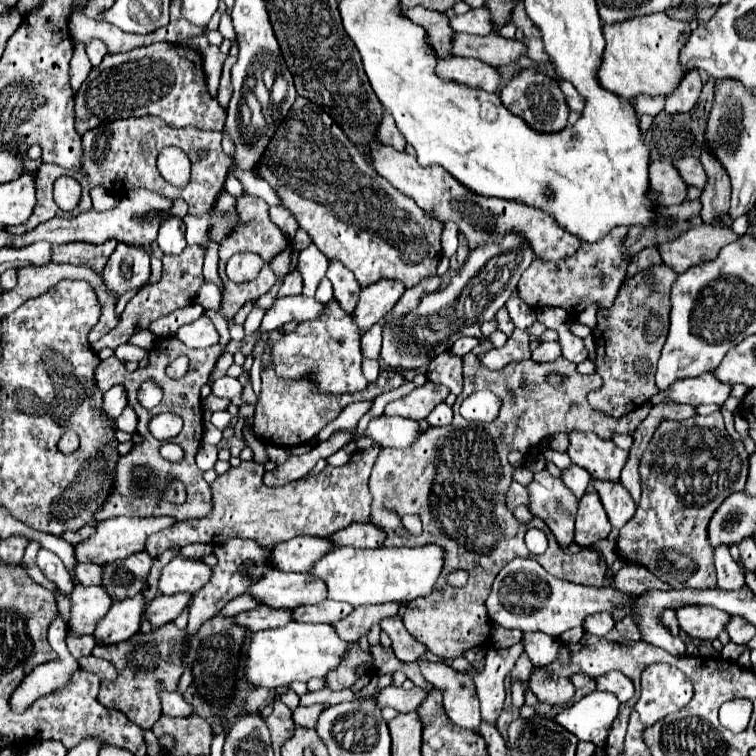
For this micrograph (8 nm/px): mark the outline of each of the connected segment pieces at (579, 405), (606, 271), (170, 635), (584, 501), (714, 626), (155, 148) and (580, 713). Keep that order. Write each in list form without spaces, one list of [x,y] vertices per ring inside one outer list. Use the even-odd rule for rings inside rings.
[[[474,353],[464,355],[462,361],[464,391],[452,407],[454,421],[448,427],[430,427],[408,449],[382,449],[370,475],[372,523],[388,533],[384,545],[416,547],[436,543],[446,549],[446,567],[434,591],[428,597],[410,601],[402,615],[410,635],[424,643],[434,655],[444,659],[458,659],[464,657],[464,653],[472,647],[490,645],[488,641],[492,625],[486,613],[486,597],[498,571],[514,557],[536,559],[550,575],[566,581],[594,587],[604,585],[606,567],[598,565],[598,553],[585,548],[582,553],[566,555],[542,519],[522,525],[506,509],[506,489],[510,487],[512,475],[516,471],[516,467],[508,461],[508,453],[522,451],[528,455],[530,451],[536,451],[538,455],[538,445],[558,431],[594,431],[602,439],[612,439],[614,435],[622,433],[632,435],[636,425],[642,423],[652,409],[652,405],[646,403],[622,415],[620,419],[594,411],[588,405],[586,395],[588,391],[598,389],[602,379],[598,373],[580,375],[576,365],[564,357],[558,357],[550,363],[536,363],[532,359],[516,361],[498,371],[484,367]],[[550,371],[564,373],[568,377],[566,383],[560,387],[548,385],[544,377]],[[472,389],[488,389],[500,397],[502,407],[494,421],[474,423],[466,421],[458,413],[462,399],[468,397]],[[510,391],[514,397],[510,397]],[[414,513],[418,513],[422,519],[424,531],[420,535],[412,535],[402,525],[402,517]],[[530,527],[540,527],[548,535],[550,547],[544,555],[532,555],[528,551],[524,535]],[[490,531],[494,531],[494,535]],[[458,569],[468,573],[468,583],[464,587],[452,587],[446,583],[446,575]]]
[[[616,227],[602,241],[592,245],[582,243],[576,255],[556,263],[534,259],[530,269],[526,269],[526,273],[522,273],[520,277],[520,283],[518,283],[520,299],[534,309],[550,305],[550,307],[562,307],[570,315],[576,315],[590,303],[598,303],[602,309],[612,307],[618,295],[618,289],[624,281],[626,265],[630,261],[630,257],[622,249],[622,237],[626,233],[628,233],[626,227],[622,229]]]
[[[216,615],[206,621],[192,637],[186,633],[186,629],[178,629],[174,623],[168,623],[148,635],[136,633],[128,641],[116,645],[96,645],[92,653],[96,657],[112,661],[120,673],[116,681],[102,681],[98,701],[106,707],[124,711],[138,727],[150,729],[160,715],[160,699],[156,693],[158,681],[162,681],[168,691],[174,691],[186,667],[192,667],[196,693],[218,715],[222,715],[224,709],[230,705],[232,689],[236,689],[238,663],[242,661],[246,635],[248,629],[244,625],[238,625],[234,617]]]
[[[596,491],[586,493],[578,501],[578,515],[576,515],[576,535],[574,543],[588,547],[600,539],[606,539],[612,531],[612,525],[606,517],[606,511],[600,503],[600,497]]]
[[[686,605],[676,609],[680,629],[684,629],[694,639],[716,639],[726,627],[726,619],[732,615],[706,605]]]
[[[158,117],[112,121],[112,123],[106,123],[106,125],[98,125],[98,127],[90,129],[88,133],[82,135],[82,169],[60,169],[56,165],[42,163],[42,167],[38,169],[38,177],[36,177],[36,181],[38,181],[38,191],[36,191],[38,193],[38,205],[36,205],[34,213],[22,225],[14,225],[14,227],[6,227],[6,229],[10,233],[24,233],[24,231],[34,229],[42,221],[52,219],[54,215],[64,215],[65,211],[60,211],[60,207],[52,199],[52,187],[54,187],[54,181],[60,175],[70,175],[70,177],[74,177],[82,183],[80,203],[76,209],[68,211],[68,213],[72,212],[72,217],[92,208],[90,195],[83,192],[89,193],[91,188],[100,185],[100,187],[108,189],[114,197],[118,197],[118,183],[120,183],[122,193],[128,193],[136,187],[138,189],[142,187],[142,189],[162,193],[164,197],[182,197],[188,203],[188,213],[200,217],[200,215],[210,211],[218,191],[224,187],[224,177],[226,177],[228,169],[230,169],[230,157],[222,151],[222,133],[220,131],[200,131],[200,129],[194,129],[194,127],[174,129],[174,127],[168,127],[166,123],[162,123]],[[164,147],[178,147],[192,161],[190,183],[184,191],[168,185],[164,181],[164,177],[160,175],[158,167],[156,167],[158,153]]]
[[[594,691],[562,711],[556,721],[580,741],[590,741],[596,747],[604,747],[608,731],[618,717],[618,707],[620,701],[614,693]]]

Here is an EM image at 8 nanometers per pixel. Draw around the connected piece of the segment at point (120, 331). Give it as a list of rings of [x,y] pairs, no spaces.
[[[188,245],[184,249],[184,253],[180,253],[178,257],[170,257],[170,255],[164,255],[162,257],[162,277],[158,283],[150,283],[150,285],[144,285],[132,299],[130,303],[126,305],[126,309],[122,311],[120,315],[120,321],[118,325],[106,333],[100,341],[96,341],[92,345],[92,349],[98,353],[102,347],[110,347],[110,349],[116,349],[118,345],[122,343],[128,343],[130,337],[142,329],[148,329],[150,323],[170,315],[172,311],[176,309],[182,309],[190,303],[196,301],[196,293],[198,289],[202,287],[204,283],[204,277],[202,277],[202,263],[204,263],[204,257],[206,257],[206,249],[200,247],[200,245]]]

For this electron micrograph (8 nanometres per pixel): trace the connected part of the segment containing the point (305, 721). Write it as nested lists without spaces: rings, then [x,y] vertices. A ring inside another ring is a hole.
[[[320,703],[308,705],[308,707],[302,707],[302,705],[300,705],[300,707],[294,709],[292,719],[294,719],[294,723],[300,725],[300,727],[314,727],[314,723],[316,723],[318,715],[322,713],[322,709],[324,709],[324,705],[320,705]]]

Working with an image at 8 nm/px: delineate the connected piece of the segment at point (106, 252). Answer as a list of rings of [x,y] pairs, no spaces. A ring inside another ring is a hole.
[[[110,239],[102,245],[90,243],[66,243],[66,245],[52,245],[52,263],[72,263],[72,265],[86,265],[94,269],[94,273],[102,273],[108,257],[116,249],[118,241]]]

